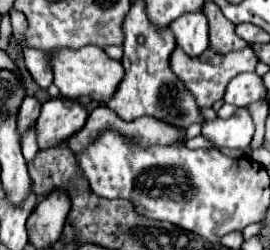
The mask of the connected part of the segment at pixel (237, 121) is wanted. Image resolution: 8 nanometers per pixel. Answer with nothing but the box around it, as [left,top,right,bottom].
[202,108,254,148]

